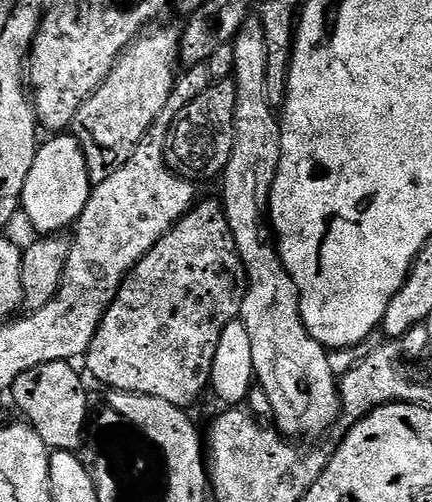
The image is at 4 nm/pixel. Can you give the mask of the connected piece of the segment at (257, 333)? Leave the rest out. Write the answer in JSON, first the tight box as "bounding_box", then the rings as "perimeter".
{"bounding_box":[220,21,341,441],"perimeter":[[[250,21],[242,27],[232,42],[235,65],[231,76],[235,85],[235,137],[231,157],[220,176],[225,216],[235,237],[237,252],[245,262],[245,282],[247,290],[239,316],[243,331],[251,341],[251,361],[256,382],[260,385],[273,410],[271,419],[276,430],[286,437],[301,441],[304,435],[321,435],[333,422],[338,422],[341,414],[339,379],[331,371],[328,357],[330,352],[305,328],[301,320],[301,294],[283,265],[278,240],[273,234],[273,224],[269,213],[271,189],[275,185],[275,173],[281,160],[281,120],[278,112],[267,101],[267,45],[265,30],[260,22]]]}

